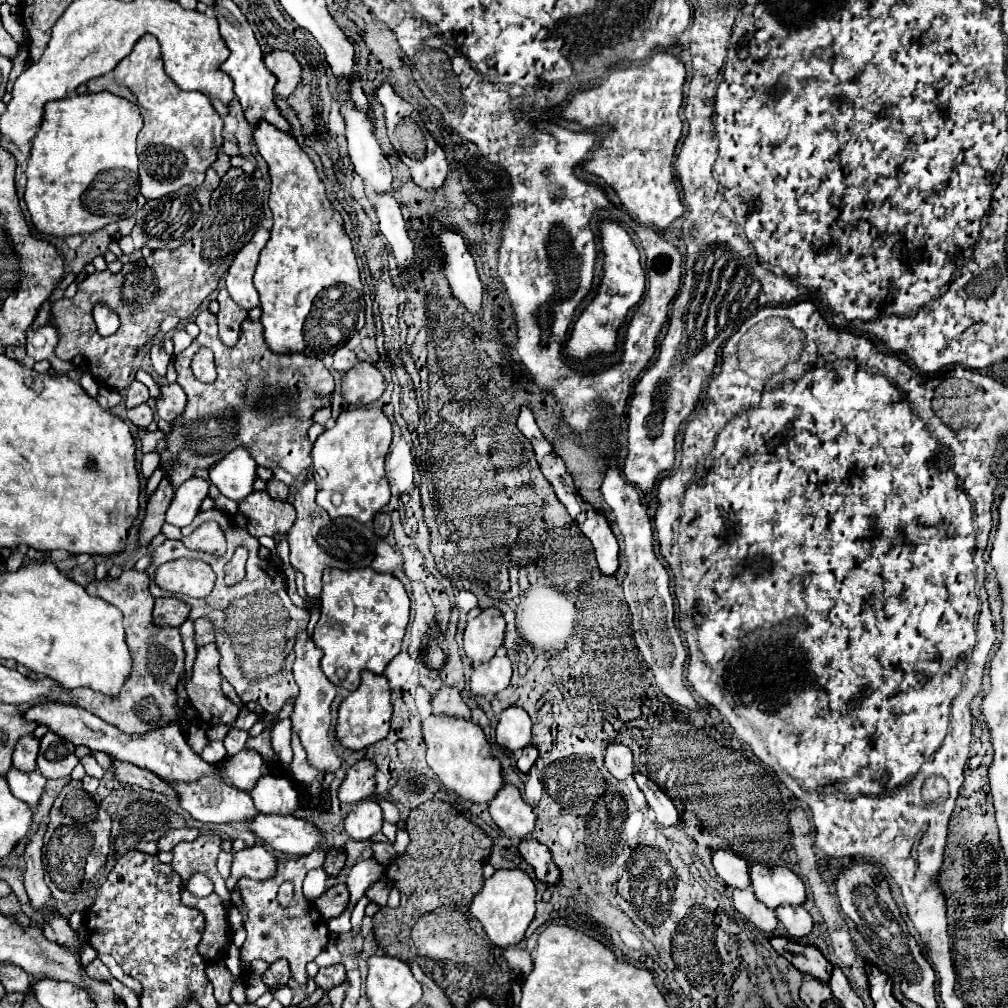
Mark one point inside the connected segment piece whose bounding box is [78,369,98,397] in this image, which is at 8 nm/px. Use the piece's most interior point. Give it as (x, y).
(86, 382)

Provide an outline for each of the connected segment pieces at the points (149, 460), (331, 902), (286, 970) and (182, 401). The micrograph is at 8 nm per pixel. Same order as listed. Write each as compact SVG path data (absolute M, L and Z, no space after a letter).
M158 451L146 453L144 459L142 459L142 473L144 473L144 477L150 477L154 473L154 469L158 467L158 463L160 463L160 453Z
M338 883L330 889L326 889L318 899L316 907L324 919L332 919L342 915L342 911L348 907L348 889L344 883Z
M286 959L274 961L274 963L266 969L266 973L262 975L262 979L264 979L264 983L266 983L270 989L276 987L276 985L288 983L288 979L290 979L290 967L288 967L288 961L286 961Z
M168 383L162 387L162 399L156 401L158 417L172 423L174 419L184 415L186 409L186 393L178 383Z

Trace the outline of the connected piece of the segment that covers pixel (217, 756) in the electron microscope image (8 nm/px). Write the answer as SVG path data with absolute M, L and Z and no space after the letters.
M212 741L204 747L204 751L200 753L200 757L208 763L222 763L226 759L226 751L224 751L224 745L222 741Z

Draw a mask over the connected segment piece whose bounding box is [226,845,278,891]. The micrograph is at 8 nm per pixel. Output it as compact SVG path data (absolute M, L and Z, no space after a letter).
M262 845L236 851L234 861L232 861L232 875L226 881L226 887L228 891L232 890L240 877L272 879L276 875L276 865L278 865L278 859L274 857L274 853L270 853Z

